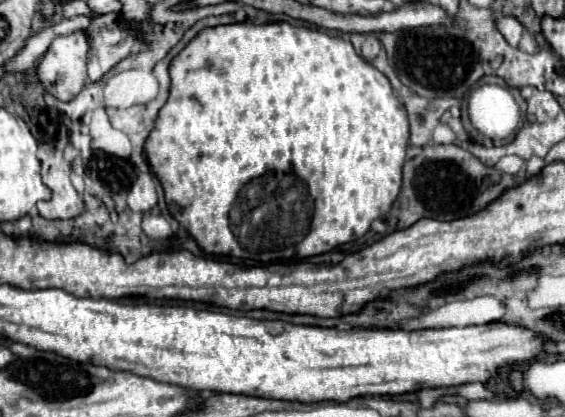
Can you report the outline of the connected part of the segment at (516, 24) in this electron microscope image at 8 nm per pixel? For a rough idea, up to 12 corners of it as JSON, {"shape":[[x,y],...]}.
{"shape":[[498,17],[500,33],[516,47],[522,31],[514,17]]}

